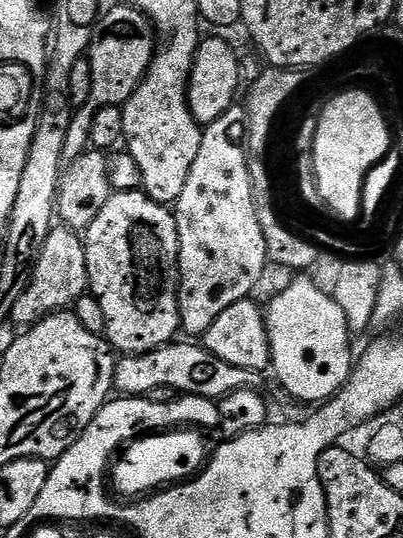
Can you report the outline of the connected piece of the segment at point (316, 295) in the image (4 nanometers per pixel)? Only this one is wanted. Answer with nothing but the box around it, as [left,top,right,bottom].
[264,281,355,403]

